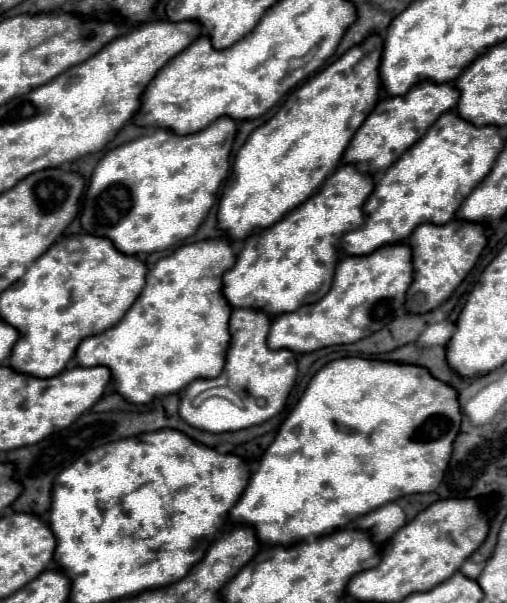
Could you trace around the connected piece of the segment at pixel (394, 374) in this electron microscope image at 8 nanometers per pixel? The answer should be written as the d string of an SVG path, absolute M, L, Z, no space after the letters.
M340 358L328 362L324 368L320 368L306 392L302 394L300 402L294 406L290 416L282 422L274 442L266 450L266 454L260 460L260 466L250 476L248 488L244 490L242 498L236 502L234 510L230 510L230 520L234 522L250 522L250 526L258 526L258 540L260 542L272 542L272 544L294 544L302 542L308 536L324 536L334 532L336 528L344 528L352 520L356 520L362 514L368 514L388 502L394 502L402 496L416 494L416 492L434 492L438 484L444 478L444 472L448 468L454 440L460 432L462 424L462 408L458 402L458 390L430 374L428 368L416 366L416 364L400 364L400 362L388 362L388 360L370 360L370 358Z

